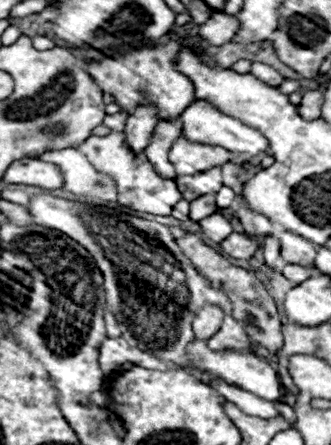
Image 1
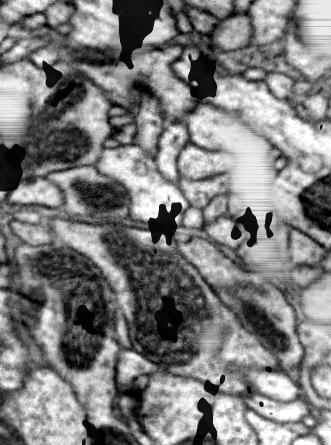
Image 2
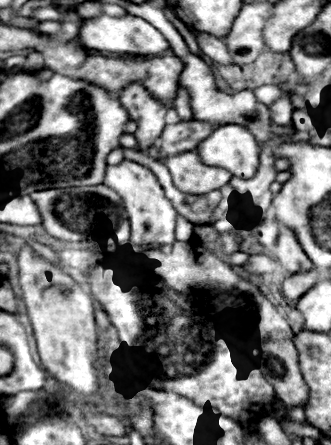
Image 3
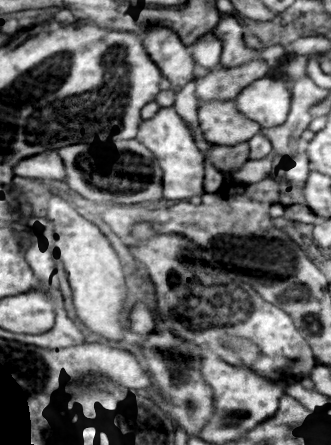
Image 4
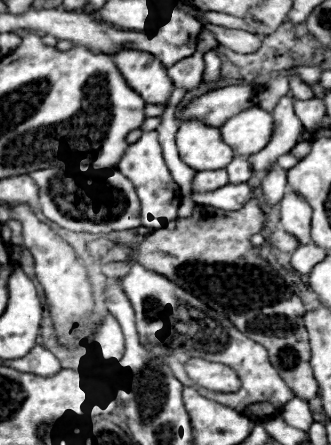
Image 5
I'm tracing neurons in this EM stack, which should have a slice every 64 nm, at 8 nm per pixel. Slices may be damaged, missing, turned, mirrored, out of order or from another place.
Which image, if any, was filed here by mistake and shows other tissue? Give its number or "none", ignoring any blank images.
none

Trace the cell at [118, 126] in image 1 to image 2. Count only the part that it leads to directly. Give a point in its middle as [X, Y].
[125, 134]

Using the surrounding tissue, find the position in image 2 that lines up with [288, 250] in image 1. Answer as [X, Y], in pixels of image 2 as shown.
[299, 255]

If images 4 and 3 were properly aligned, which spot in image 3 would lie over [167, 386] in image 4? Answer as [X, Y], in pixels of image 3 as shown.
[132, 432]

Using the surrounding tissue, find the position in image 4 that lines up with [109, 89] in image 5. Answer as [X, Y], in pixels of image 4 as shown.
[130, 62]

